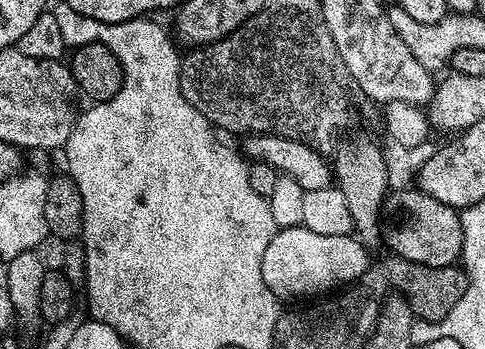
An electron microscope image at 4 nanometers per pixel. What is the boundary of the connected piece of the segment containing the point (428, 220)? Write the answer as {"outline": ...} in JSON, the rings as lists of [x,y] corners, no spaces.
{"outline":[[[416,186],[390,191],[381,206],[381,240],[394,256],[423,266],[456,265],[461,259],[463,226],[458,209],[431,198]]]}

